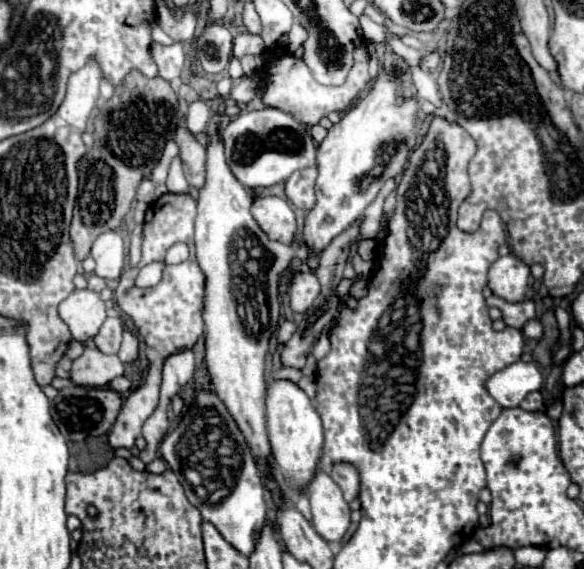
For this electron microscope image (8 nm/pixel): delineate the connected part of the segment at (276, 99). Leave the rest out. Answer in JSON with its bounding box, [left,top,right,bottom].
[262,47,370,125]

